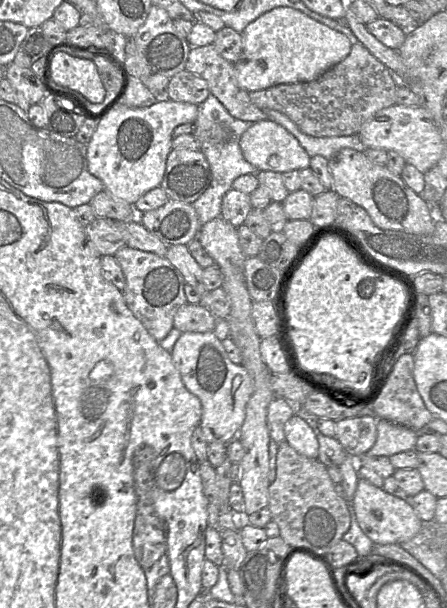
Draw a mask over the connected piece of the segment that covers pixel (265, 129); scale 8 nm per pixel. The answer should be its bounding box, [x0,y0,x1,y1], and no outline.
[239,121,311,173]

